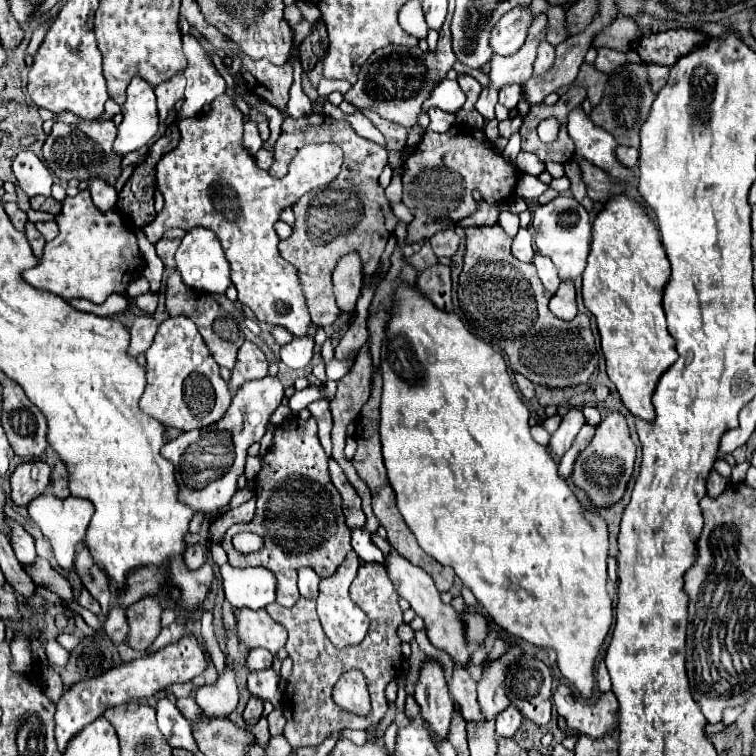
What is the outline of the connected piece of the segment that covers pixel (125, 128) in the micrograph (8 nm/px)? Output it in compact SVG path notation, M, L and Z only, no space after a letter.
M133 77L127 87L127 99L121 105L123 121L119 125L119 133L113 149L121 155L135 151L137 147L147 145L157 133L159 115L155 105L153 85L143 77Z

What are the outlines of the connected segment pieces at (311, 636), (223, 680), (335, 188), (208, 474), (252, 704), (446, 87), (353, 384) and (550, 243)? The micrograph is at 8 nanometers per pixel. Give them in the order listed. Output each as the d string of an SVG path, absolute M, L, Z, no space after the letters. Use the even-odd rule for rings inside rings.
M379 563L361 565L357 571L357 577L351 583L351 599L369 615L371 625L369 625L369 633L365 641L349 649L337 649L329 641L329 637L325 635L319 623L313 599L301 597L289 609L281 607L279 603L271 603L265 607L269 615L277 623L281 623L289 633L289 641L285 649L289 651L289 657L293 661L293 673L291 673L291 679L287 681L287 689L283 695L283 715L287 719L283 735L293 749L319 745L333 731L373 729L389 709L387 699L385 699L385 687L391 679L397 677L397 671L401 671L403 653L401 653L401 639L397 635L397 627L403 623L403 611L399 607L397 589L385 565L379 565ZM349 669L359 669L365 675L367 689L371 693L371 711L363 717L341 709L339 705L335 705L331 697L333 685Z
M231 667L225 669L223 675L219 675L217 683L205 685L193 693L197 705L205 709L211 717L227 717L229 713L235 711L239 693L235 685L235 671Z
M323 113L305 115L301 119L285 115L281 135L273 149L275 163L271 165L269 173L283 177L287 173L291 157L295 157L297 151L305 145L317 143L335 143L345 151L343 171L337 179L331 181L327 189L307 193L293 207L297 223L293 225L293 235L285 241L279 241L279 251L299 269L299 281L303 285L313 323L329 327L341 315L331 285L331 273L337 261L349 251L359 251L365 275L371 275L377 269L387 239L397 225L397 217L385 199L383 187L379 185L379 175L387 165L387 151L375 141L359 137L347 121L335 121Z
M265 375L261 379L253 379L247 381L241 389L237 389L233 393L233 403L231 407L225 411L225 415L221 417L221 421L203 427L203 429L193 429L187 431L183 435L179 435L177 439L165 443L165 447L161 449L161 453L165 457L169 457L173 461L173 465L177 467L177 479L179 479L179 489L181 489L181 501L185 501L187 505L191 505L195 511L203 511L203 513L211 513L215 509L223 509L229 505L233 493L237 491L237 479L243 475L245 471L245 461L247 461L247 449L255 443L261 441L261 437L267 431L269 425L269 417L273 415L273 411L283 403L283 385L277 377L273 375Z
M252 696L249 699L249 703L247 703L247 707L245 707L245 711L243 711L243 717L245 717L247 725L249 725L249 727L255 725L255 723L259 721L261 713L263 713L263 701Z
M443 79L439 83L439 87L433 91L433 95L425 101L425 105L433 105L439 107L447 113L457 113L457 109L465 103L465 93L461 91L457 81L451 79Z
M365 343L365 345L359 349L359 353L357 353L357 359L355 359L353 369L351 369L343 379L337 381L337 395L335 395L335 399L333 399L329 405L331 405L331 415L333 415L333 431L331 431L331 439L333 439L333 457L335 457L337 463L343 467L343 471L345 471L349 483L355 487L355 491L359 493L359 497L361 497L361 501L363 501L363 513L365 513L365 517L367 517L365 529L371 531L371 533L377 533L379 521L377 521L377 517L375 517L373 511L371 511L371 493L369 493L369 487L359 479L357 471L351 467L351 461L347 461L345 455L343 455L343 447L345 447L345 429L347 429L349 421L357 419L357 415L359 415L363 403L369 399L369 391L371 391L369 379L371 379L371 371L373 371L371 367L373 367L373 363L371 363L371 353L369 353L369 343Z
M559 195L557 199L539 205L533 211L533 227L537 231L535 235L535 243L537 243L537 251L541 255L547 255L553 265L559 271L561 279L575 279L583 273L585 265L587 265L587 257L591 251L591 217L587 213L587 209L575 199L575 197L567 197L567 195Z

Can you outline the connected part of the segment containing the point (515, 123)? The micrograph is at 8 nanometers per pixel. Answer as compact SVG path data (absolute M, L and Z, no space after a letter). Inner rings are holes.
M513 115L513 117L509 117L509 119L505 119L505 121L499 121L498 129L501 131L501 137L511 137L511 133L515 133L515 131L519 131L519 127L521 127L521 123L523 123L523 115Z

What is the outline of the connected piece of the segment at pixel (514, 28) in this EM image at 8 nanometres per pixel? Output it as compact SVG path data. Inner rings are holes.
M511 9L491 29L491 49L497 55L513 55L527 39L527 31L533 23L531 9Z

